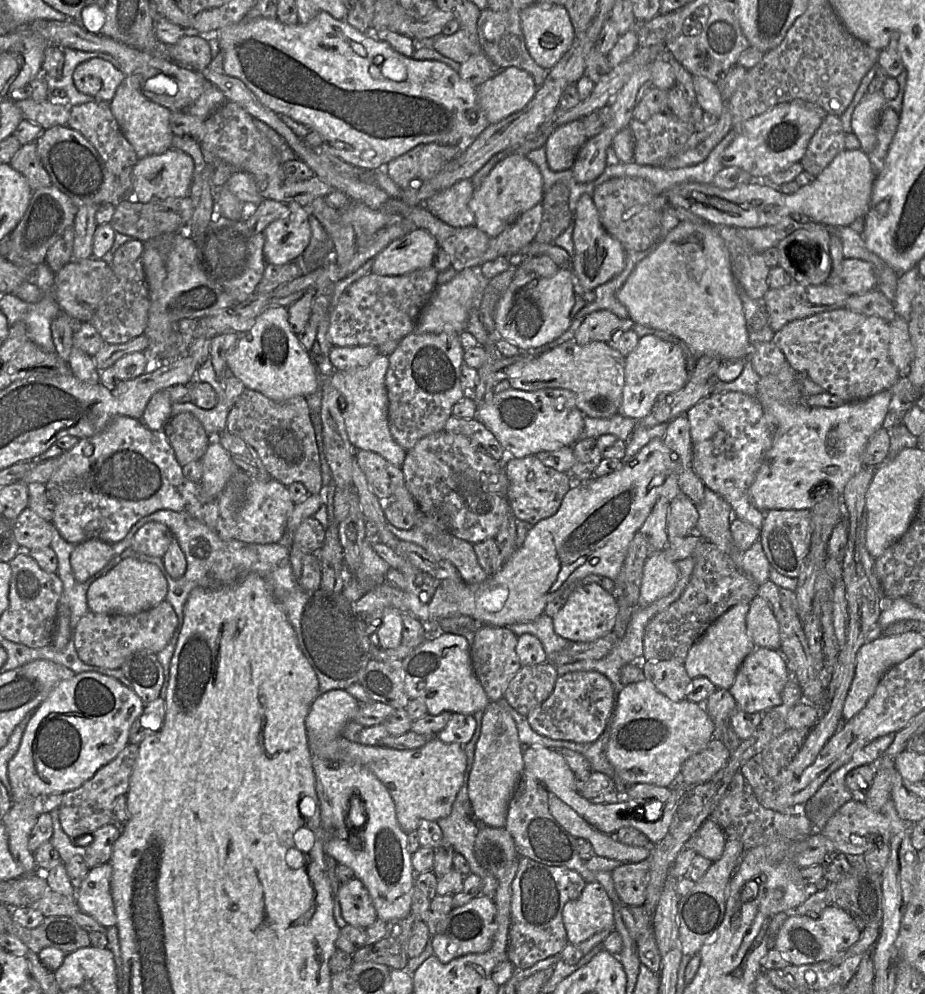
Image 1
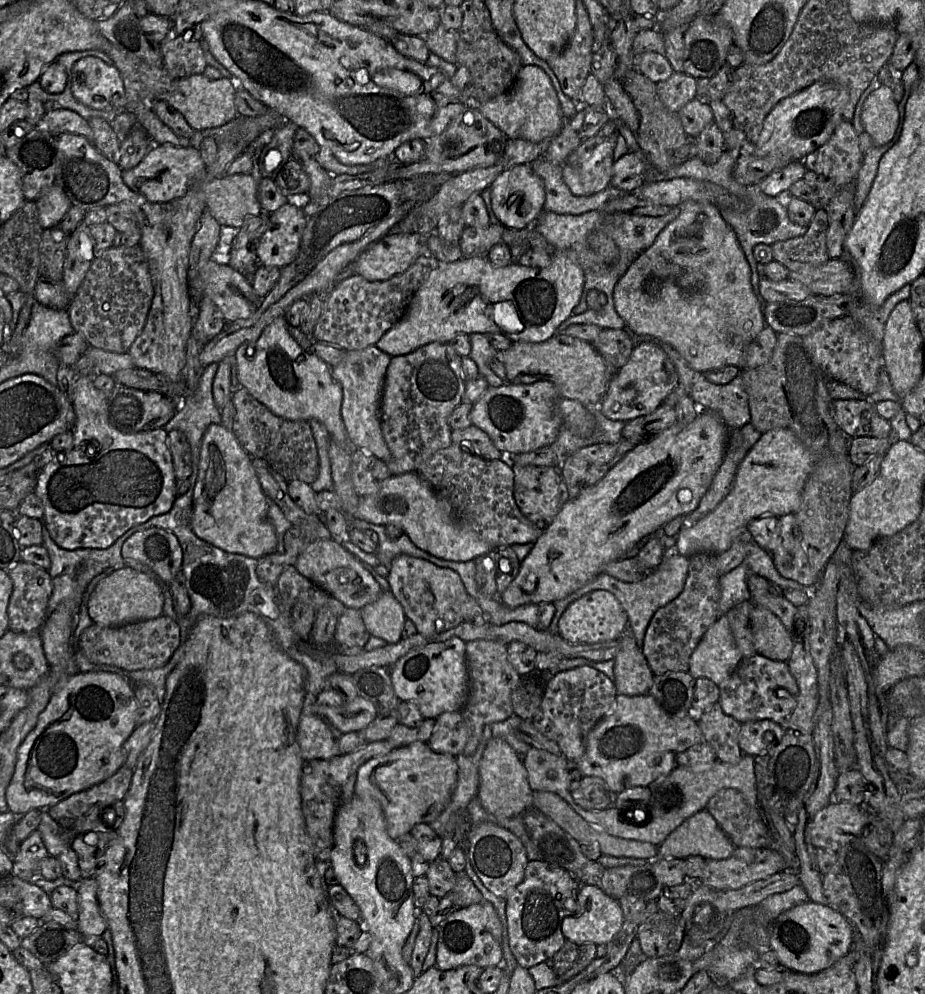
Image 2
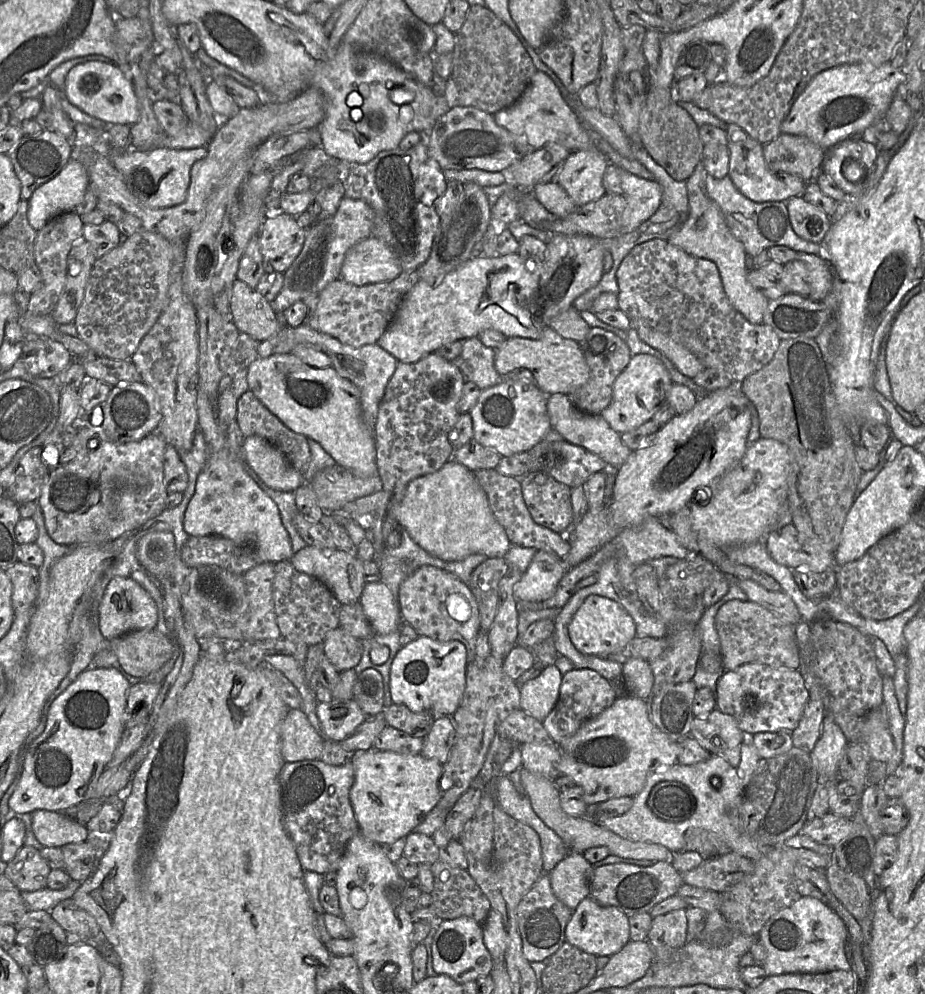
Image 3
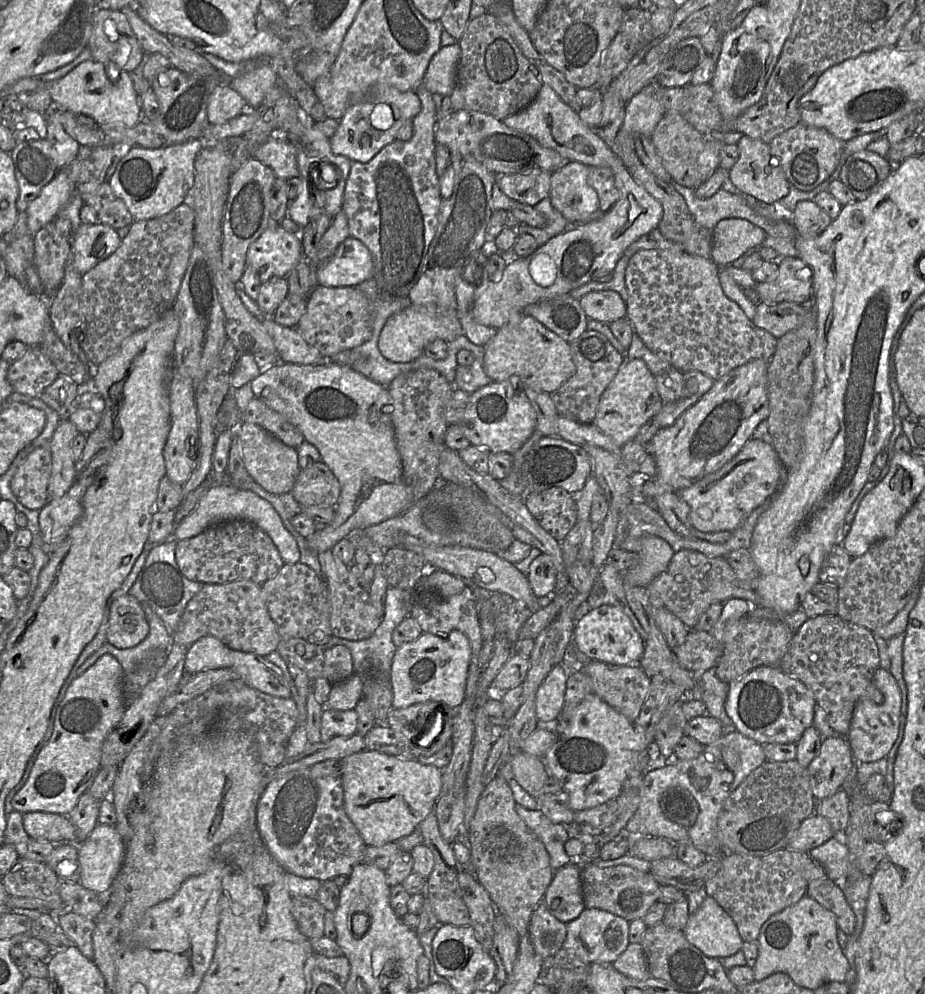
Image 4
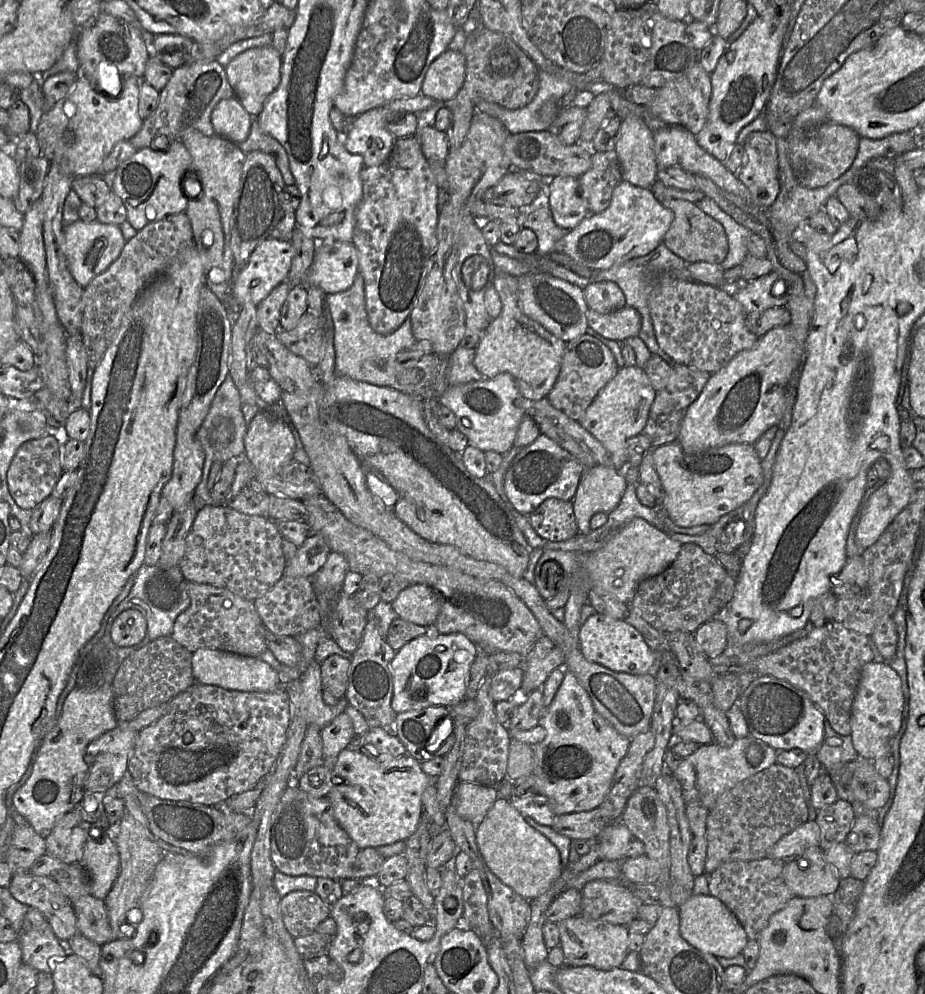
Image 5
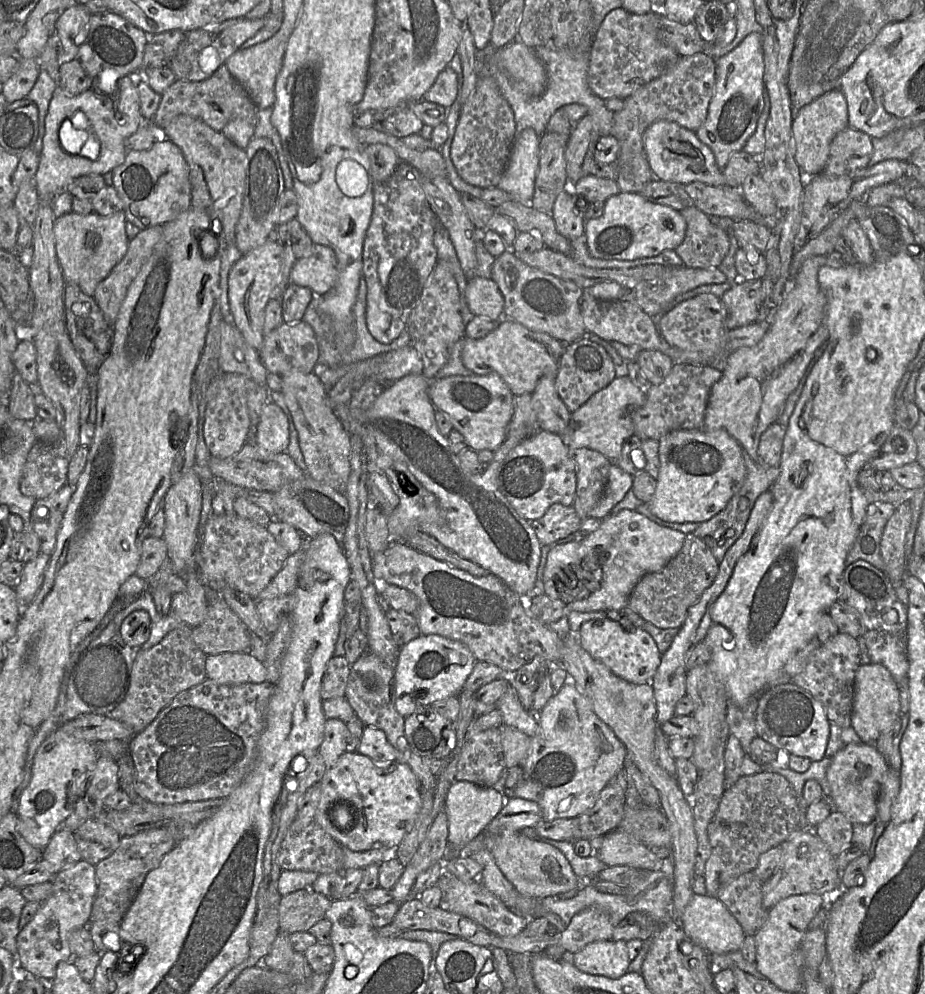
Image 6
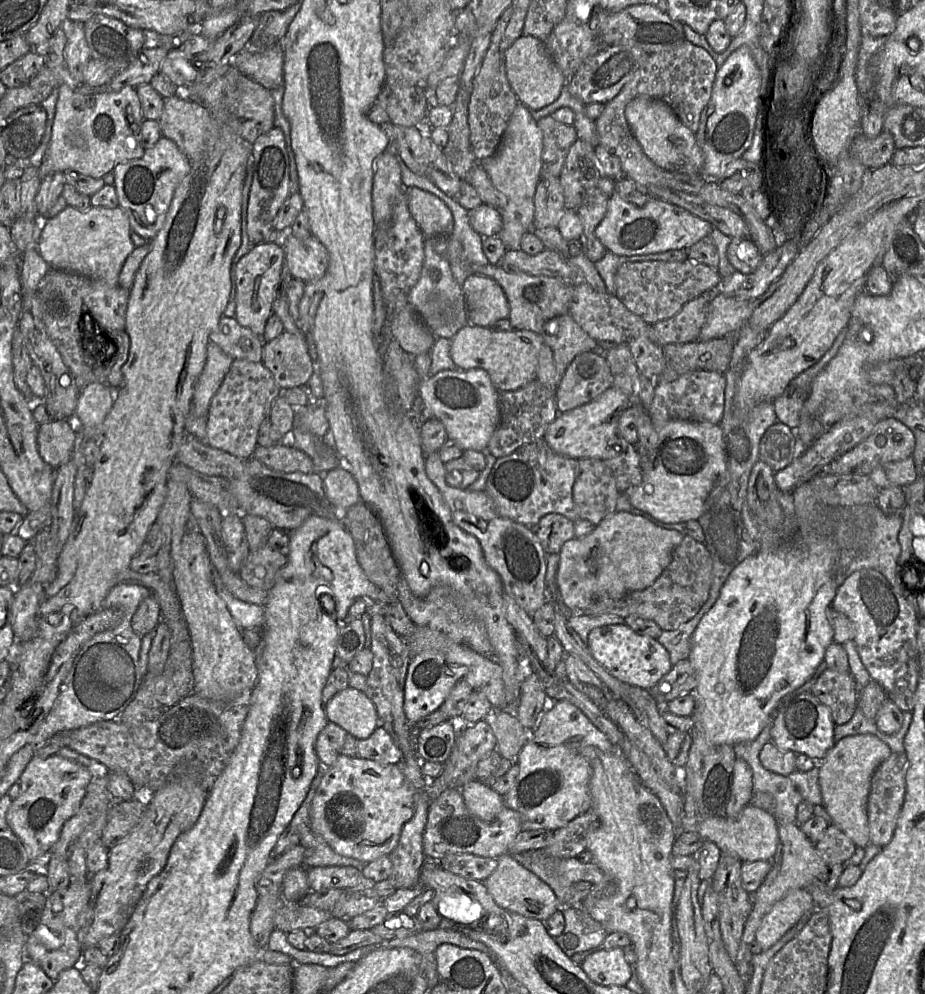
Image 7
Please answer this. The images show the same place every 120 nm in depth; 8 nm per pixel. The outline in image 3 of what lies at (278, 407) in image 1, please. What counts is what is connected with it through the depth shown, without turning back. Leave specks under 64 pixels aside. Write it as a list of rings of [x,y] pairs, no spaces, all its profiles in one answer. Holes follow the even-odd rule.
[[[249,390],[237,400],[236,420],[245,438],[257,435],[266,439],[304,476],[311,456],[308,438],[285,426]]]

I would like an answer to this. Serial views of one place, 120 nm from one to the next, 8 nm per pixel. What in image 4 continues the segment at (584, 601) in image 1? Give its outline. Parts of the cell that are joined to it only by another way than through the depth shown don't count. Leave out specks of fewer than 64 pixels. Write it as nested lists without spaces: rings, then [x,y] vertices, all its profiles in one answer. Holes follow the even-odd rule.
[[[605,604],[591,609],[575,625],[573,644],[578,653],[589,660],[597,660],[614,666],[639,665],[645,643],[630,618],[620,608]]]

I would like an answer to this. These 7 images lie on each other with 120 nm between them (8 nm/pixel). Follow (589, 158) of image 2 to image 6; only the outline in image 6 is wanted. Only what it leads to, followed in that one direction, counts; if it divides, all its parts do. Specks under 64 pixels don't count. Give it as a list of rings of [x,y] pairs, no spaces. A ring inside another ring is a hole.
[[[564,189],[557,196],[551,213],[557,231],[569,240],[578,238],[585,232],[584,216],[575,200],[576,196]]]

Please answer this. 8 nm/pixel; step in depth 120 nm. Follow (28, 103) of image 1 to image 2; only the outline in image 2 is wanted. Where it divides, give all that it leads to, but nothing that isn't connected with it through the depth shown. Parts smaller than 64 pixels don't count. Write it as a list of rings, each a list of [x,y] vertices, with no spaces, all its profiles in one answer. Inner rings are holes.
[[[59,108],[46,112],[42,119],[42,127],[53,133],[73,133],[84,136],[90,142],[93,130],[88,121],[75,111]]]

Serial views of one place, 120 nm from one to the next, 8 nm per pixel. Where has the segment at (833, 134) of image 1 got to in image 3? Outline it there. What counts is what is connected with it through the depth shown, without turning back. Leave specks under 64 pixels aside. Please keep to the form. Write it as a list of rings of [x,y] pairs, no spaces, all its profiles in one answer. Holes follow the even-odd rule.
[[[862,138],[844,139],[829,149],[821,172],[829,175],[846,194],[866,194],[878,149]]]

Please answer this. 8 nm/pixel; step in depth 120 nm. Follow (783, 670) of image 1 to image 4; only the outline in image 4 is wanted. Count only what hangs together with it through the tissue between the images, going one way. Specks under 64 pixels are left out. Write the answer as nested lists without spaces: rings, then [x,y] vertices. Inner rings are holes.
[[[758,666],[728,685],[725,710],[732,720],[735,730],[760,744],[796,744],[803,732],[813,725],[814,708],[816,705],[813,692],[803,682],[784,673],[778,667]]]

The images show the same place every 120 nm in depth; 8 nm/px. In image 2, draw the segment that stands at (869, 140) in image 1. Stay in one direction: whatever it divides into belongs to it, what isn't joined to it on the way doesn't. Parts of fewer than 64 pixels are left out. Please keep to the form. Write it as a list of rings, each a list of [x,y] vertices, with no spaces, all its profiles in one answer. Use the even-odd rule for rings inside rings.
[[[882,84],[870,93],[862,107],[861,122],[874,147],[893,139],[899,124],[899,111],[891,86]]]

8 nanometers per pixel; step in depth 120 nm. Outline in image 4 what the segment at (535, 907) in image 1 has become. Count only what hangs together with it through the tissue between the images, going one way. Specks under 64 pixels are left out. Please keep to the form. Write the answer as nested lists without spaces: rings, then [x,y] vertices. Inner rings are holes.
[[[541,902],[531,915],[528,934],[536,954],[544,959],[554,956],[563,947],[566,938],[566,923],[555,918],[544,902]]]

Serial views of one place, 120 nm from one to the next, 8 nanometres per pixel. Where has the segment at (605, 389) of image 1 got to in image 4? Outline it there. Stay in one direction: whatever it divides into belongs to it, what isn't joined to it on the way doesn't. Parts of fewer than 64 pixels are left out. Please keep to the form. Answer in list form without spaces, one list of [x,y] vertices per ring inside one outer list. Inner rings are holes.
[[[526,313],[513,314],[510,321],[497,329],[497,334],[483,347],[484,372],[492,382],[518,375],[525,388],[550,394],[575,373],[571,343]]]

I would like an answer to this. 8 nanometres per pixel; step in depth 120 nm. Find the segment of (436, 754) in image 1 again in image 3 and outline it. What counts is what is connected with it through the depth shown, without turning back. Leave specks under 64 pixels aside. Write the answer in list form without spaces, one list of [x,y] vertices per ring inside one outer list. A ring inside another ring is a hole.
[[[290,709],[281,726],[281,754],[285,763],[301,760],[319,760],[325,739],[316,732],[300,709]],[[370,748],[354,752],[355,780],[349,798],[360,833],[379,845],[389,845],[413,832],[440,799],[443,764],[421,754],[405,755]]]

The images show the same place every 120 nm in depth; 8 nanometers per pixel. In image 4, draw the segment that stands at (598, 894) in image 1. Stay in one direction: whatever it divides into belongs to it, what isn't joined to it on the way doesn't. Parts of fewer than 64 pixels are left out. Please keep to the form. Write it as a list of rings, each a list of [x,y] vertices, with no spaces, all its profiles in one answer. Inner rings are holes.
[[[585,908],[579,917],[566,924],[566,938],[562,948],[589,964],[613,963],[630,944],[629,928],[629,921],[615,914]]]

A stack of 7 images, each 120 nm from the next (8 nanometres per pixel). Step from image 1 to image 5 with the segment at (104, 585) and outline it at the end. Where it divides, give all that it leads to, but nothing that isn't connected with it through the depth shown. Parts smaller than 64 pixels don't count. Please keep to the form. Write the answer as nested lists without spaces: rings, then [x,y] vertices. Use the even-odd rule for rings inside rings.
[[[130,608],[119,614],[111,627],[112,641],[119,647],[140,643],[147,634],[147,621],[142,612]]]

